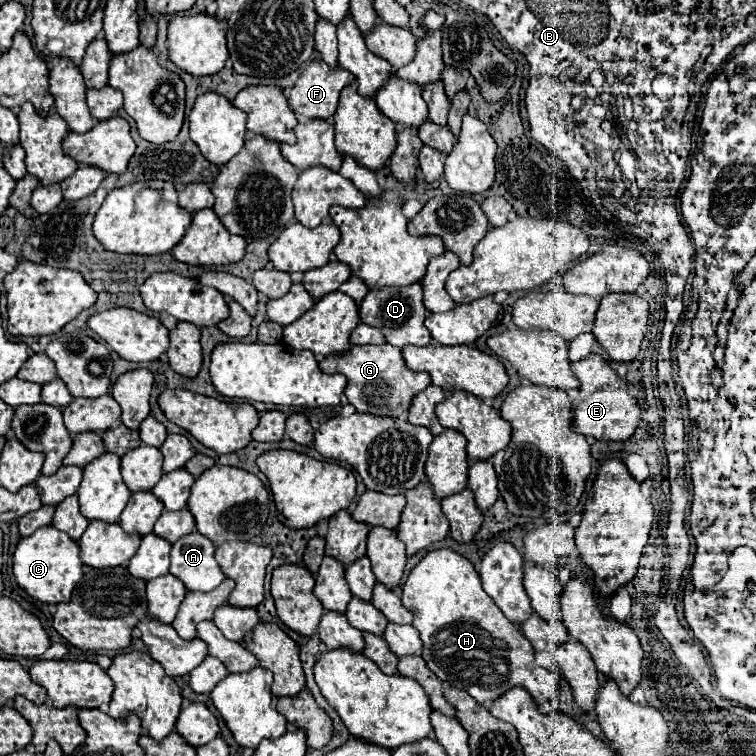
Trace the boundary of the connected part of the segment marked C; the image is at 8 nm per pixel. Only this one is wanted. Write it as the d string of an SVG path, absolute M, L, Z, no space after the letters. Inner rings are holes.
M48 524L48 528L38 528L34 536L20 538L12 560L14 560L12 570L18 586L40 602L48 604L68 602L74 586L82 578L82 560L78 544L64 532L56 530L52 524Z

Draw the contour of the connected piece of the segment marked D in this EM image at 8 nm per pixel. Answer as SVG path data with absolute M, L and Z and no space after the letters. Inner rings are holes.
M420 282L404 286L404 288L370 288L358 310L360 320L364 324L380 328L386 336L386 342L396 348L402 348L406 344L428 346L432 342L432 336L430 336L428 328L424 326L426 308L424 308L422 298L424 298L424 290L422 290Z

